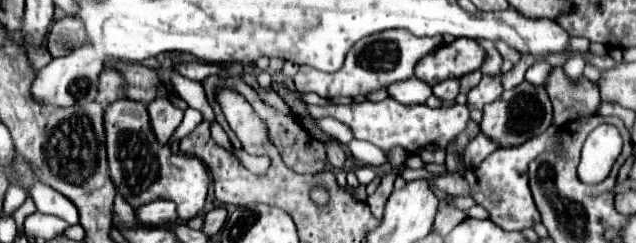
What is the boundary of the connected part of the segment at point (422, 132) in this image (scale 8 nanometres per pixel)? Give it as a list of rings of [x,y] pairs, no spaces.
[[[386,97],[384,101],[372,103],[352,101],[350,105],[306,105],[308,115],[314,119],[320,117],[334,117],[340,123],[348,125],[354,139],[368,141],[382,151],[390,151],[392,147],[404,147],[410,153],[418,153],[420,149],[446,149],[446,145],[452,141],[452,137],[460,135],[470,119],[470,113],[466,105],[452,105],[452,107],[440,107],[430,109],[428,105],[402,105],[394,101],[392,97]]]

